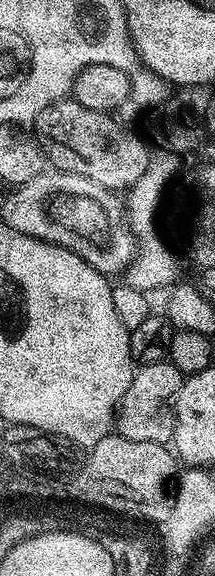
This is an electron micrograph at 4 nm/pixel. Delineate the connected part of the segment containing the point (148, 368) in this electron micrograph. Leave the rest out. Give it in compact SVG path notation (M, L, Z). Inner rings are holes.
M169 361L138 367L128 393L118 402L116 431L128 441L169 444L174 438L174 398L180 393L184 376Z

